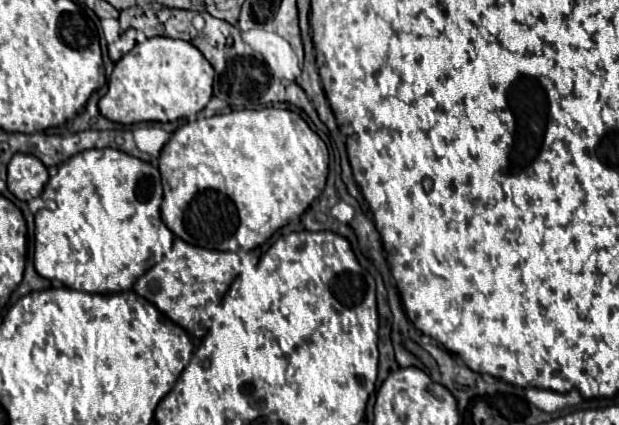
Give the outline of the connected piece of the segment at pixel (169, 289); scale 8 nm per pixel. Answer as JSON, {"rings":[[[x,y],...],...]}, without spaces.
{"rings":[[[178,237],[174,239],[171,250],[167,251],[160,263],[156,263],[142,277],[138,277],[132,289],[138,295],[146,297],[152,305],[156,305],[164,315],[168,315],[176,325],[182,325],[194,337],[204,337],[210,329],[210,315],[206,313],[206,307],[210,303],[218,303],[238,275],[248,277],[250,273],[256,273],[258,261],[264,257],[264,254],[261,254],[254,259],[254,256],[251,256],[253,249],[250,249],[250,254],[244,249],[210,251],[190,245]]]}

